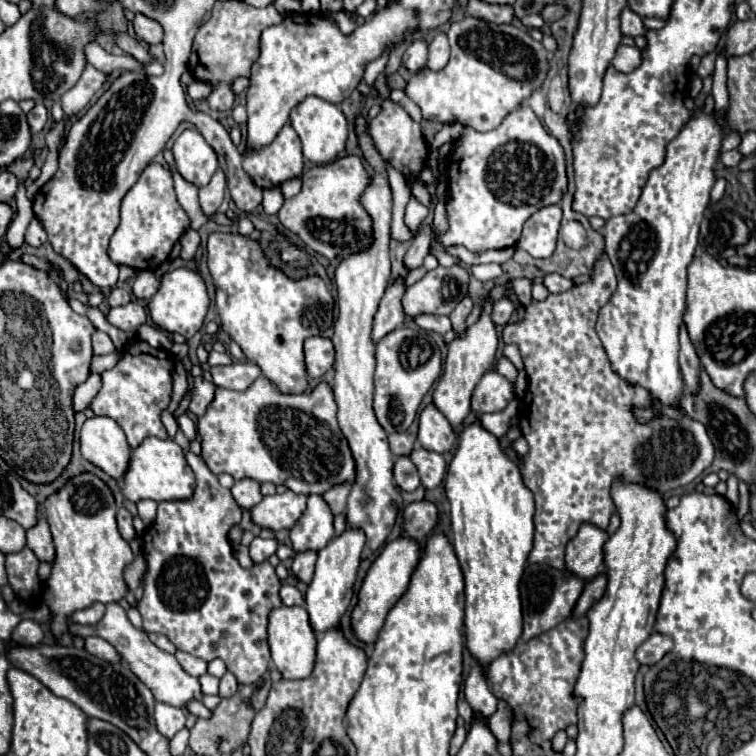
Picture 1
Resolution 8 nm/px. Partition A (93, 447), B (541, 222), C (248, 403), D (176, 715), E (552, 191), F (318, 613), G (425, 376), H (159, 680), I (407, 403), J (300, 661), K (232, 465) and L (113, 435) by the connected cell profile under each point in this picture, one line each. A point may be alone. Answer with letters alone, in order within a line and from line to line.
A L
B
C K
D
E
F
G I
H
J

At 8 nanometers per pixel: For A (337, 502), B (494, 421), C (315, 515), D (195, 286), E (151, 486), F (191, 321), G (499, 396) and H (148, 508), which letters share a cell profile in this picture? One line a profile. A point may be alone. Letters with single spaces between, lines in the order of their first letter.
A
B
C
D F
E
G
H

